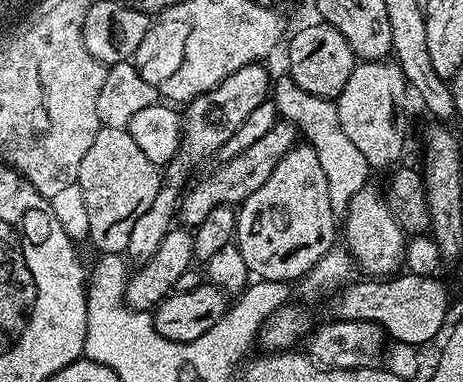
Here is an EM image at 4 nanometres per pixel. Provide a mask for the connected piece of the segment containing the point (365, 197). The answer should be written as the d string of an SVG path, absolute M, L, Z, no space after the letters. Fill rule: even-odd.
M367 186L352 194L352 202L348 202L344 219L346 219L345 251L349 252L351 261L357 267L359 264L366 271L363 273L367 277L390 278L403 267L408 236L396 222L381 187Z

